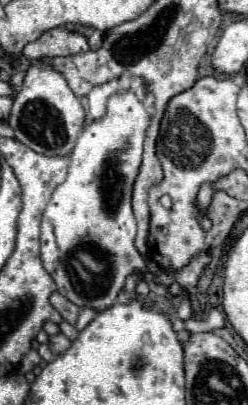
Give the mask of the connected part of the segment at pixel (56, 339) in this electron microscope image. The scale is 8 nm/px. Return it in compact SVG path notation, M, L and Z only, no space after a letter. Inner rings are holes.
M58 333L58 335L54 335L54 337L50 337L50 341L48 341L48 345L50 345L50 349L52 349L52 353L56 353L56 355L60 355L60 353L64 353L68 347L70 347L70 339L66 339L62 333Z

